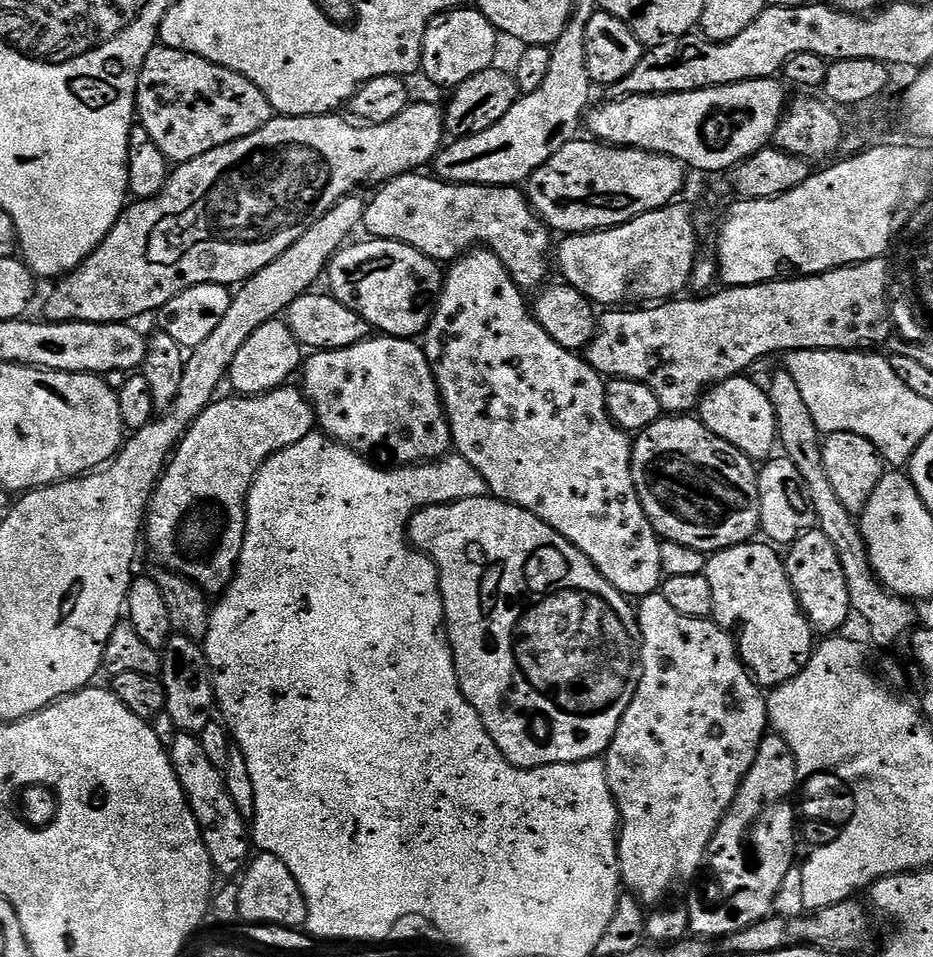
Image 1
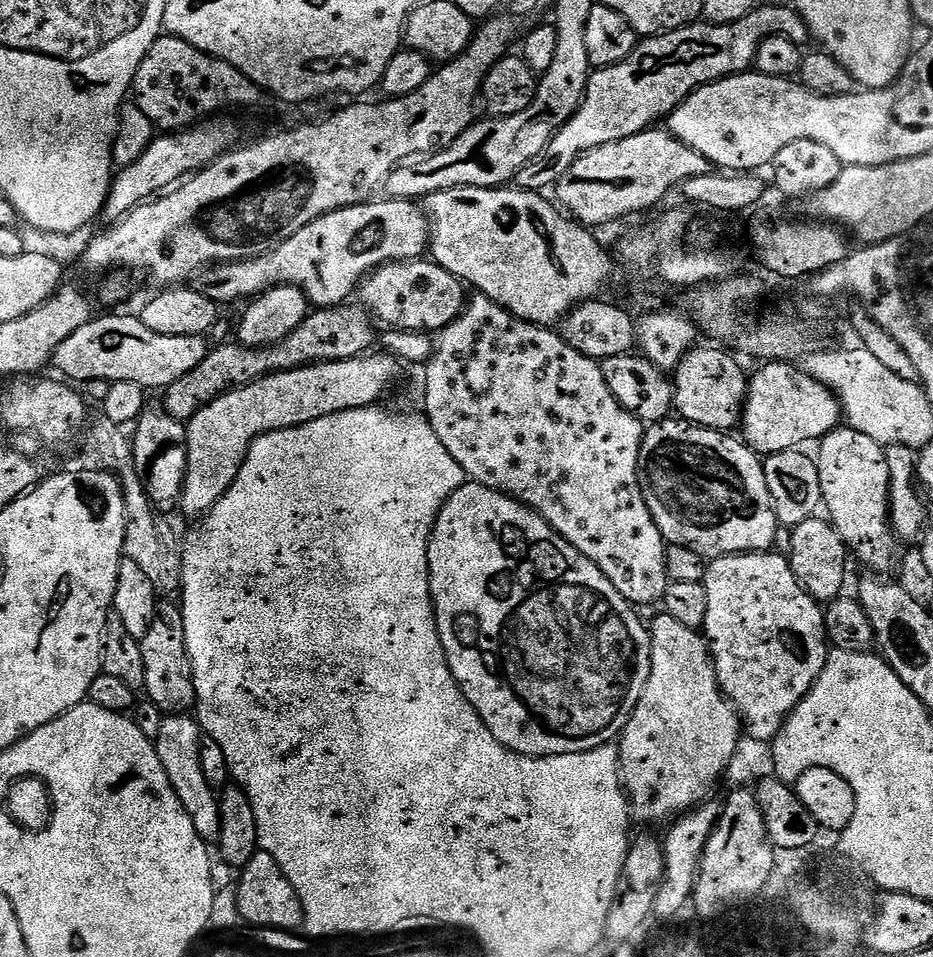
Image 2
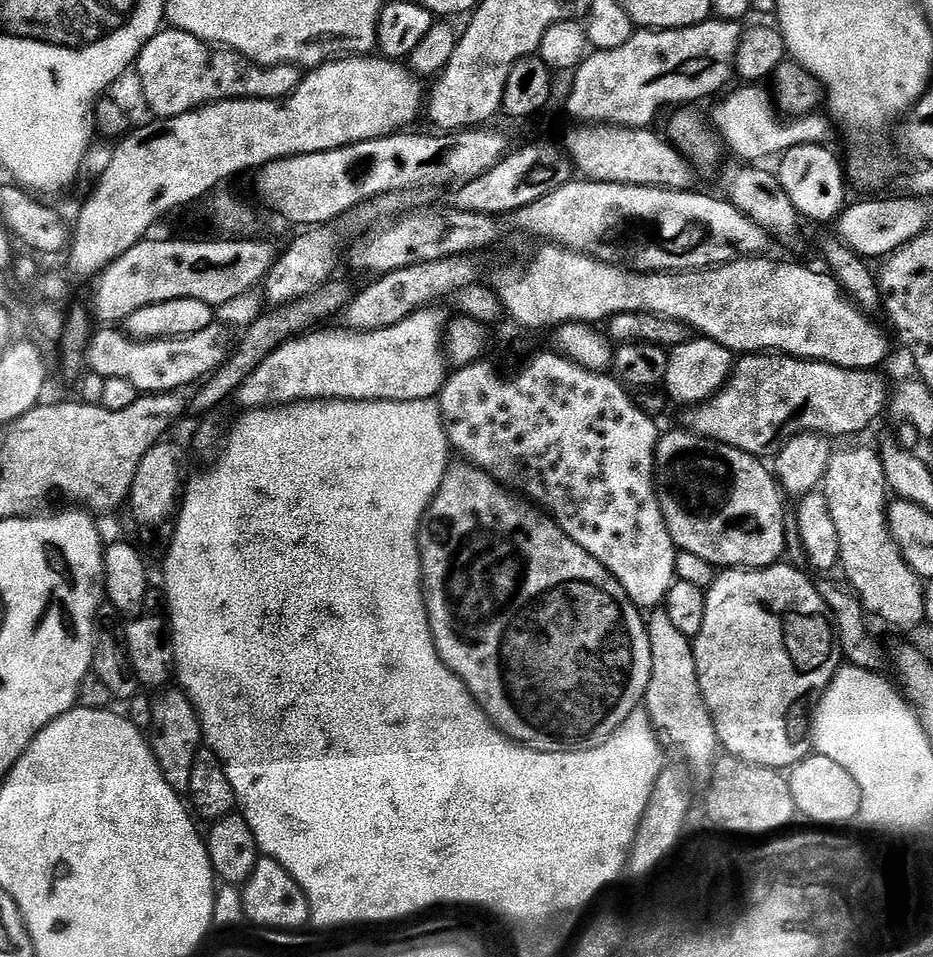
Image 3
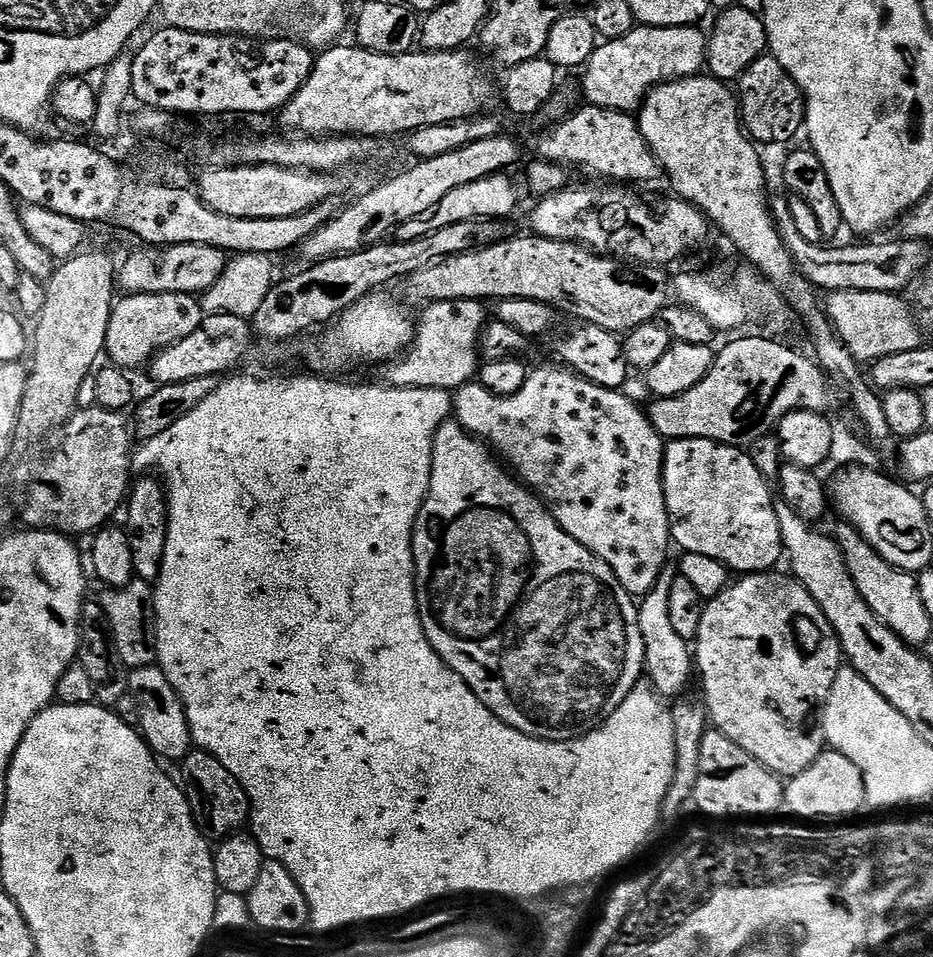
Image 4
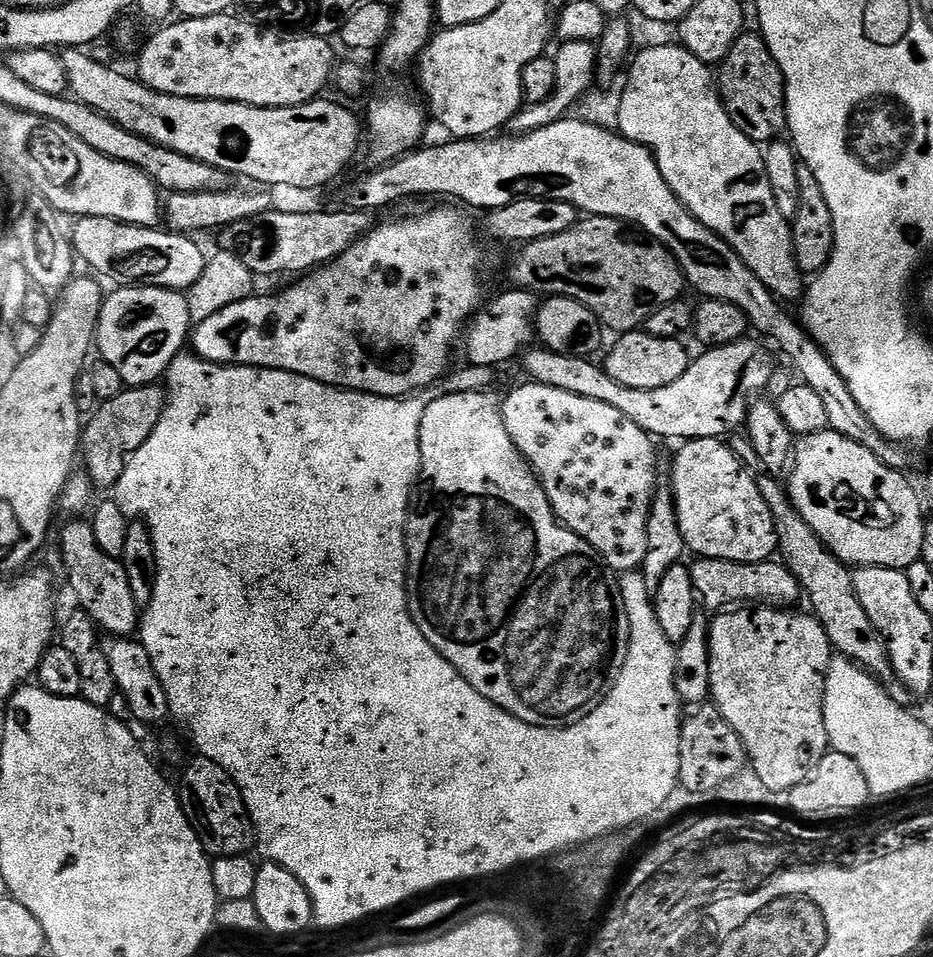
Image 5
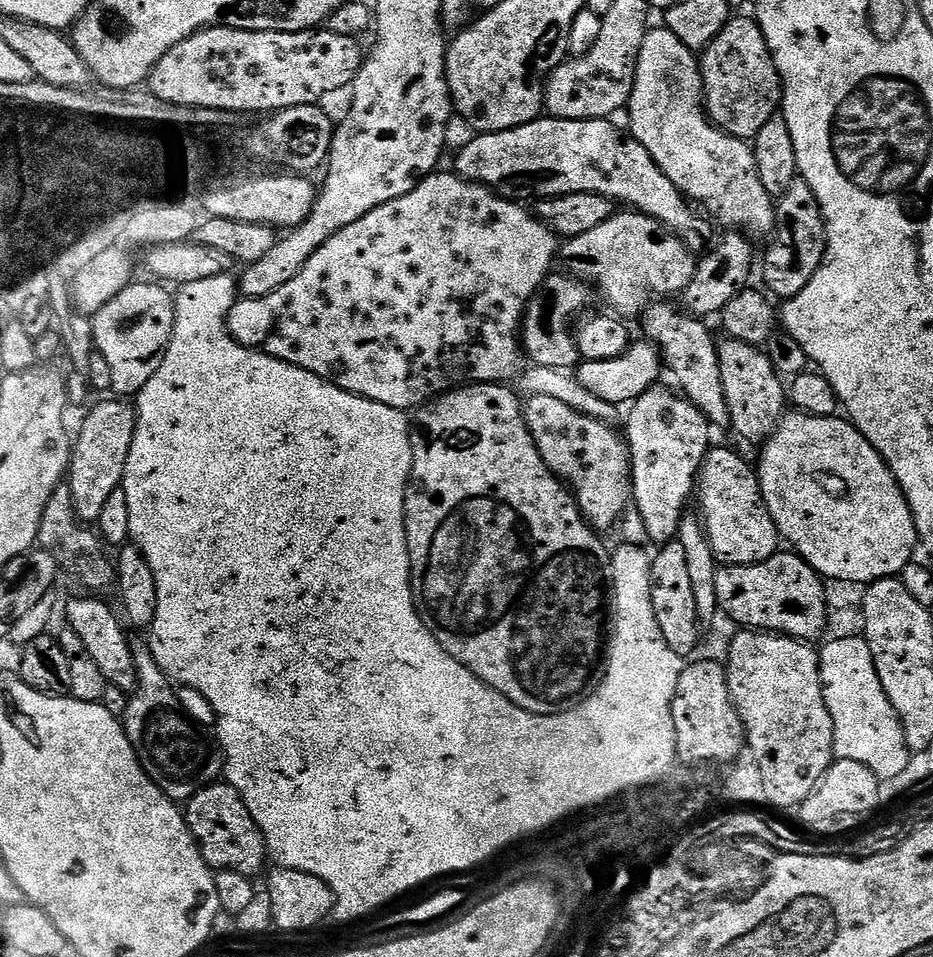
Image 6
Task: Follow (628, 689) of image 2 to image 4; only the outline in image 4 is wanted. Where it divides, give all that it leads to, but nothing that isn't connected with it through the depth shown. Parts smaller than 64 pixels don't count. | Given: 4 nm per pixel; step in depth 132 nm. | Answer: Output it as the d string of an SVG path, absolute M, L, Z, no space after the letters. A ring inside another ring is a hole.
M455 422L444 423L434 438L428 496L412 528L412 557L416 563L418 610L426 638L430 638L430 646L434 646L436 653L462 677L466 686L474 690L480 701L514 730L539 740L575 740L577 736L583 736L603 724L641 683L645 675L644 643L642 630L638 630L637 601L622 586L622 582L618 582L614 570L610 570L602 558L586 550L582 542L570 538L570 534L558 526L535 492L525 487L515 475L509 474L505 465L481 441Z

